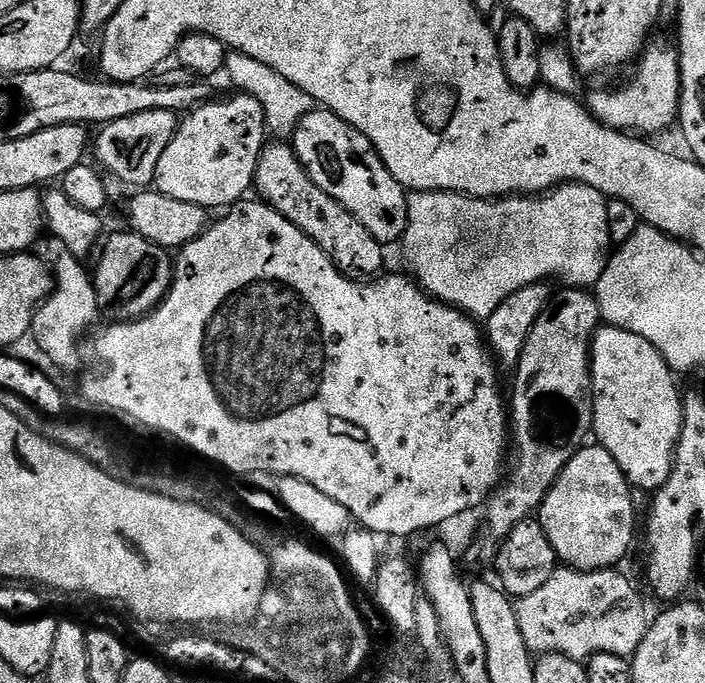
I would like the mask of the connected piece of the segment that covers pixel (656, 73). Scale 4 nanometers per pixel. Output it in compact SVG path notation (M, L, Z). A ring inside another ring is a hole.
M649 39L631 69L632 77L621 88L596 88L586 99L586 107L599 124L616 132L656 138L659 132L677 123L680 115L680 54L664 40Z

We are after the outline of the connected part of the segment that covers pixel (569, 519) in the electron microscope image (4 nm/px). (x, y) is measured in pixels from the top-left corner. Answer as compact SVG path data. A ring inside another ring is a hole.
M585 446L580 449L578 454L574 454L574 458L570 458L570 462L562 470L562 474L554 482L554 486L546 494L546 498L541 502L538 509L538 519L542 530L546 530L546 538L550 538L550 546L554 546L557 561L561 565L577 568L579 572L598 572L601 570L612 570L617 567L619 560L624 560L628 556L628 551L632 548L632 543L636 540L636 504L632 501L634 489L628 483L627 476L618 466L618 462L614 462L614 458L604 448L599 446Z

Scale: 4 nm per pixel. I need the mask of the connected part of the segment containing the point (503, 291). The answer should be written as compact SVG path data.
M562 184L543 194L521 194L494 200L480 200L477 196L465 196L463 192L409 191L408 225L402 241L404 260L408 263L409 268L407 271L414 277L415 283L423 288L433 300L439 300L441 304L450 304L453 308L458 308L473 318L486 318L503 300L510 298L510 294L522 290L522 286L551 281L551 276L557 276L562 282L561 285L570 288L591 289L598 282L604 267L608 265L610 249L613 247L610 230L606 226L608 202L609 197L603 196L601 192L585 184Z

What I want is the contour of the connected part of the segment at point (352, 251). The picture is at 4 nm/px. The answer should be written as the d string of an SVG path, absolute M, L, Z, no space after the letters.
M284 142L272 143L265 147L256 167L254 188L255 191L260 191L257 192L259 199L278 210L278 214L285 216L289 223L298 226L298 230L305 232L332 259L332 265L349 280L364 282L369 278L379 277L385 271L385 245L379 244L362 227L358 218L354 218L354 214L346 210L346 206L330 198L326 190L322 190L312 181L291 146Z

